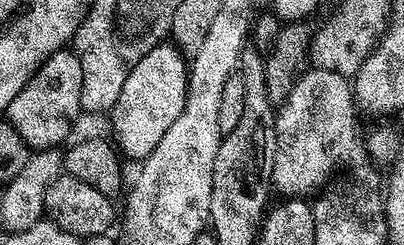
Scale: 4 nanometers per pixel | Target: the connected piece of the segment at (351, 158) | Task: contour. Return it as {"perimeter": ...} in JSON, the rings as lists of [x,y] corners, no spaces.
{"perimeter":[[[317,67],[309,68],[301,75],[276,114],[276,153],[272,167],[273,186],[276,189],[279,188],[288,197],[308,197],[315,189],[321,190],[342,165],[354,168],[363,167],[369,162],[367,146],[358,145],[354,107],[354,91],[347,76]]]}

